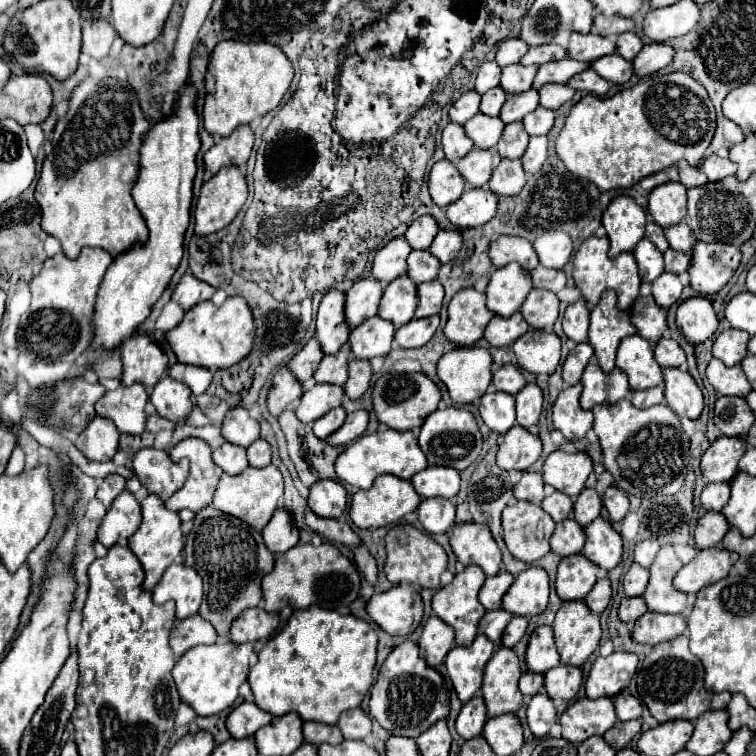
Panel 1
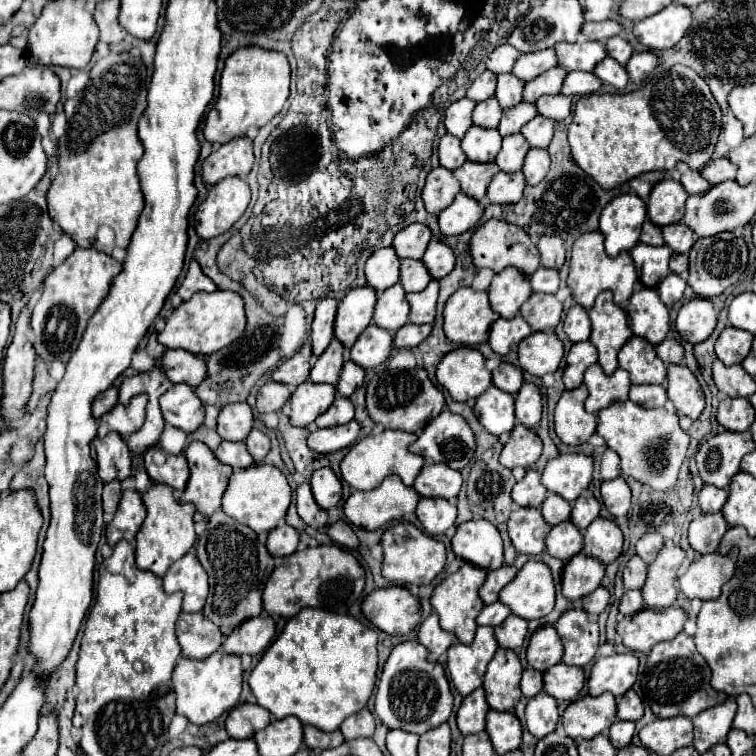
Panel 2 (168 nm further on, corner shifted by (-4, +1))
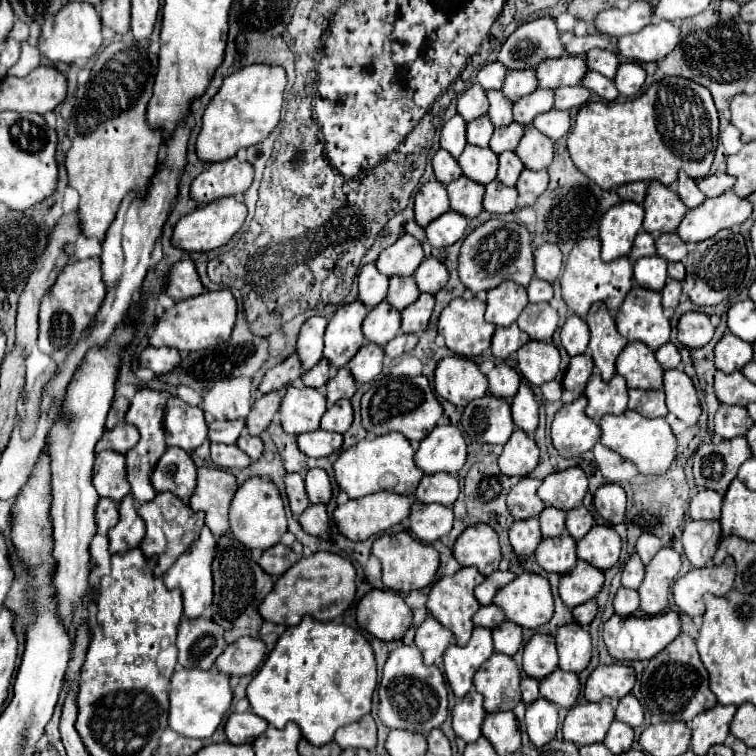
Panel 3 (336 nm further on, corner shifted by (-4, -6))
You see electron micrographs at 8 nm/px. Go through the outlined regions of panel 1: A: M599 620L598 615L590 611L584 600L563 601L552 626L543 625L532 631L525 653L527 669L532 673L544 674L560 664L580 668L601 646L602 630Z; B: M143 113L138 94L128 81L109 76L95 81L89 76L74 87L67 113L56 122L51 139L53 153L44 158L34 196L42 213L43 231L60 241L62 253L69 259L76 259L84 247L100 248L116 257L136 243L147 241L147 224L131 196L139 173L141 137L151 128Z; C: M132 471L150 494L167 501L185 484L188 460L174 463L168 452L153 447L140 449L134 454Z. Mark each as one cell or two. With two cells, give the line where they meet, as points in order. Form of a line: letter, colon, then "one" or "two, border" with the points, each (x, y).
A: two, border (552, 626), (554, 642), (561, 663)
B: one
C: one

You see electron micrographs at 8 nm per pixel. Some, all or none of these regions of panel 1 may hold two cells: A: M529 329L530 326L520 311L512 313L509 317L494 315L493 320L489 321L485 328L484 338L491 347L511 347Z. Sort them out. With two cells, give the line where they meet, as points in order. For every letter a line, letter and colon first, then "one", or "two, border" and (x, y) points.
A: one

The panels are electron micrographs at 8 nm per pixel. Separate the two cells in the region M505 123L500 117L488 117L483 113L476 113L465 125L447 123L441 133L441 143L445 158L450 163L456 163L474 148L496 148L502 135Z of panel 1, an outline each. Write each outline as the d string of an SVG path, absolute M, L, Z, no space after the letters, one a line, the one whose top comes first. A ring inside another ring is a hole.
M480 112L462 126L465 128L465 134L470 141L473 141L474 148L479 149L496 148L503 129L506 127L499 116L488 117Z
M447 123L441 133L441 143L445 158L450 163L456 163L474 149L473 141L465 134L465 128L457 123Z

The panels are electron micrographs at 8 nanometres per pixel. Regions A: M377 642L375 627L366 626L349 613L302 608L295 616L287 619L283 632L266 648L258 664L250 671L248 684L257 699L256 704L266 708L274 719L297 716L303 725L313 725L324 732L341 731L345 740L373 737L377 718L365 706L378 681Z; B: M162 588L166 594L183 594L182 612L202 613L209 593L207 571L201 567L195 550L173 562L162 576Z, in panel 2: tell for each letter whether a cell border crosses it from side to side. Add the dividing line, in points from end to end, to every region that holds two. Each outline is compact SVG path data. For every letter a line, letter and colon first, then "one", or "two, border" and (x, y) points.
A: two, border (365, 707), (349, 715), (339, 725), (338, 729)
B: one

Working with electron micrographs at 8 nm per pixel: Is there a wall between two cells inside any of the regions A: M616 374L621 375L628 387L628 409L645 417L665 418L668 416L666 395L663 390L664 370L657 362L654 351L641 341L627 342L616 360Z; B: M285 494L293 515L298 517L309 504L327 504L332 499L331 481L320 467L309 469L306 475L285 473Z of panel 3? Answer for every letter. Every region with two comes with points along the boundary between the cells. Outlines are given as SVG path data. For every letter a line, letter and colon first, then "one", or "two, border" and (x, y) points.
A: two, border (628, 389), (645, 389), (662, 389)
B: two, border (304, 476), (304, 490), (310, 503)

